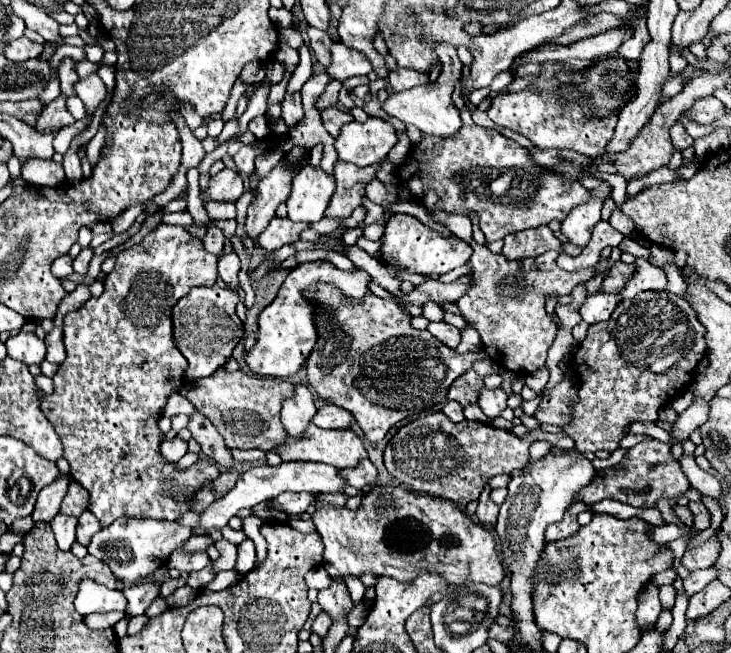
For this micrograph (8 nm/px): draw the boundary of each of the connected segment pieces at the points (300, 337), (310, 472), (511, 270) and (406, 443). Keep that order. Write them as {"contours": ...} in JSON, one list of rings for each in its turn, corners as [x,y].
{"contours":[[[[312,261],[312,263],[302,263],[296,269],[290,271],[290,275],[286,277],[284,285],[280,287],[276,299],[260,313],[258,317],[258,335],[256,335],[256,345],[244,353],[246,365],[264,377],[288,377],[294,375],[304,363],[306,363],[306,355],[312,351],[314,347],[314,339],[316,339],[316,331],[314,331],[314,305],[302,295],[302,291],[306,287],[310,287],[310,283],[316,281],[330,281],[334,285],[338,285],[342,289],[344,295],[362,299],[362,295],[366,295],[366,281],[368,275],[364,273],[364,269],[356,269],[352,273],[348,271],[340,271],[336,269],[332,263],[322,263],[322,261]]],[[[282,461],[276,467],[270,465],[258,465],[252,467],[248,471],[244,471],[236,485],[218,501],[214,501],[204,513],[202,513],[202,527],[200,529],[192,529],[194,535],[204,535],[206,529],[216,527],[222,529],[224,525],[228,525],[228,519],[234,517],[238,511],[242,509],[250,509],[258,503],[270,501],[274,497],[278,497],[284,491],[310,491],[310,493],[338,493],[344,487],[344,479],[338,475],[338,469],[326,465],[326,463],[304,463],[304,461]]],[[[476,241],[470,245],[474,249],[470,257],[474,287],[458,301],[458,307],[480,333],[484,351],[490,353],[494,363],[504,361],[504,369],[528,375],[546,363],[546,353],[556,339],[556,323],[544,309],[546,295],[568,295],[578,283],[590,281],[596,275],[596,267],[570,273],[556,267],[558,251],[512,261],[504,255],[494,255],[486,245]]],[[[438,411],[400,427],[384,449],[384,465],[392,477],[416,493],[450,499],[466,507],[480,497],[482,487],[494,475],[524,469],[530,459],[530,443],[532,437],[520,439],[512,431],[496,429],[490,423],[468,419],[450,423],[450,419]]]]}

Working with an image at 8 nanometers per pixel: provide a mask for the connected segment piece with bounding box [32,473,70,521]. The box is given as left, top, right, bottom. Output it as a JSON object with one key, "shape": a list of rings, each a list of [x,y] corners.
{"shape":[[[58,473],[58,477],[54,479],[54,483],[46,485],[36,501],[36,509],[32,513],[34,521],[38,519],[46,519],[52,521],[52,517],[58,515],[58,507],[68,491],[68,483],[70,483],[70,475],[68,473]]]}

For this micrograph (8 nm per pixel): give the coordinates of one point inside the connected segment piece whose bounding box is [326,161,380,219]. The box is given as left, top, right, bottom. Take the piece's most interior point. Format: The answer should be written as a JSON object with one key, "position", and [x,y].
{"position":[351,182]}

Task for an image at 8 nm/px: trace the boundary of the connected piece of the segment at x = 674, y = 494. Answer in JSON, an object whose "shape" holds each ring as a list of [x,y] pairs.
{"shape":[[[642,441],[636,447],[628,451],[624,461],[620,465],[614,465],[606,471],[600,471],[580,495],[580,501],[584,503],[596,503],[602,499],[616,499],[634,507],[652,507],[662,495],[668,499],[680,499],[684,491],[688,491],[688,479],[680,469],[680,463],[670,455],[670,445],[662,441]]]}

